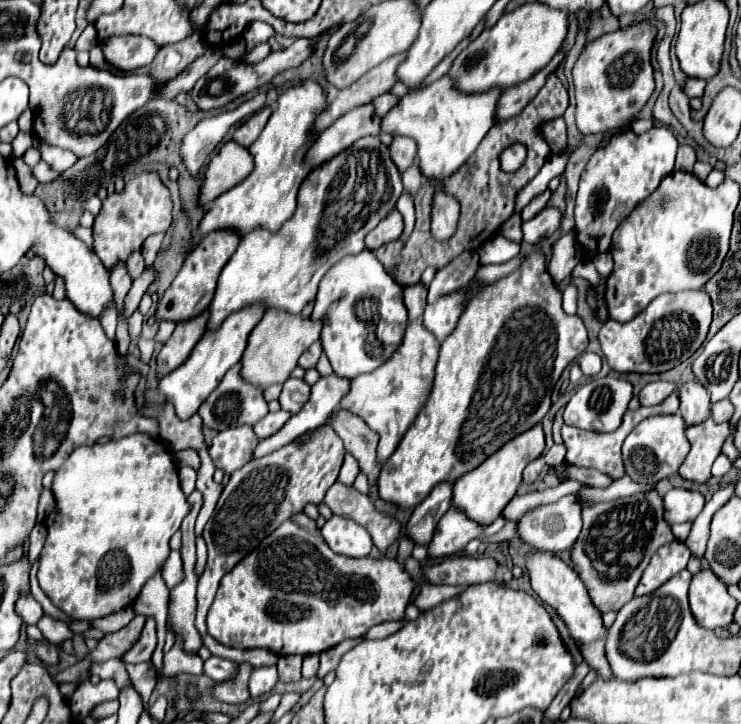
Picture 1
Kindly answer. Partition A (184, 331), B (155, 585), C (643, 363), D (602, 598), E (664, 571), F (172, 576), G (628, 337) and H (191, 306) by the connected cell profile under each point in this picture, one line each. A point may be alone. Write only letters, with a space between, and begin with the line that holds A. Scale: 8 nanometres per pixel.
A
B
C G
D
E
F
H

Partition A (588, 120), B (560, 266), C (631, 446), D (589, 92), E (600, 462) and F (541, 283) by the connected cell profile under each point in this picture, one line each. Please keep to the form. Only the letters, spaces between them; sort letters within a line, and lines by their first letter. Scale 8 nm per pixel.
A D
B
C
E
F

